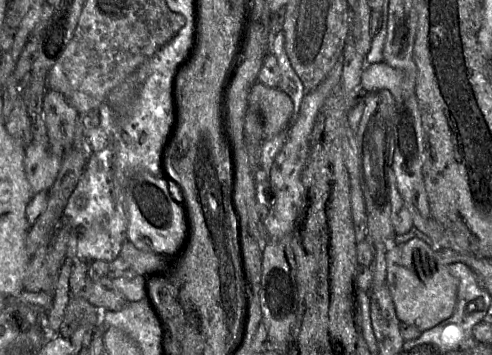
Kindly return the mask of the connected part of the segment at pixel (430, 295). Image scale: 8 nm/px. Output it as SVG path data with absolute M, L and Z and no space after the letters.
M413 238L405 243L391 244L386 252L386 285L390 291L398 320L418 328L428 330L454 313L457 301L457 280L448 271L448 265L440 262L434 250L423 240Z

